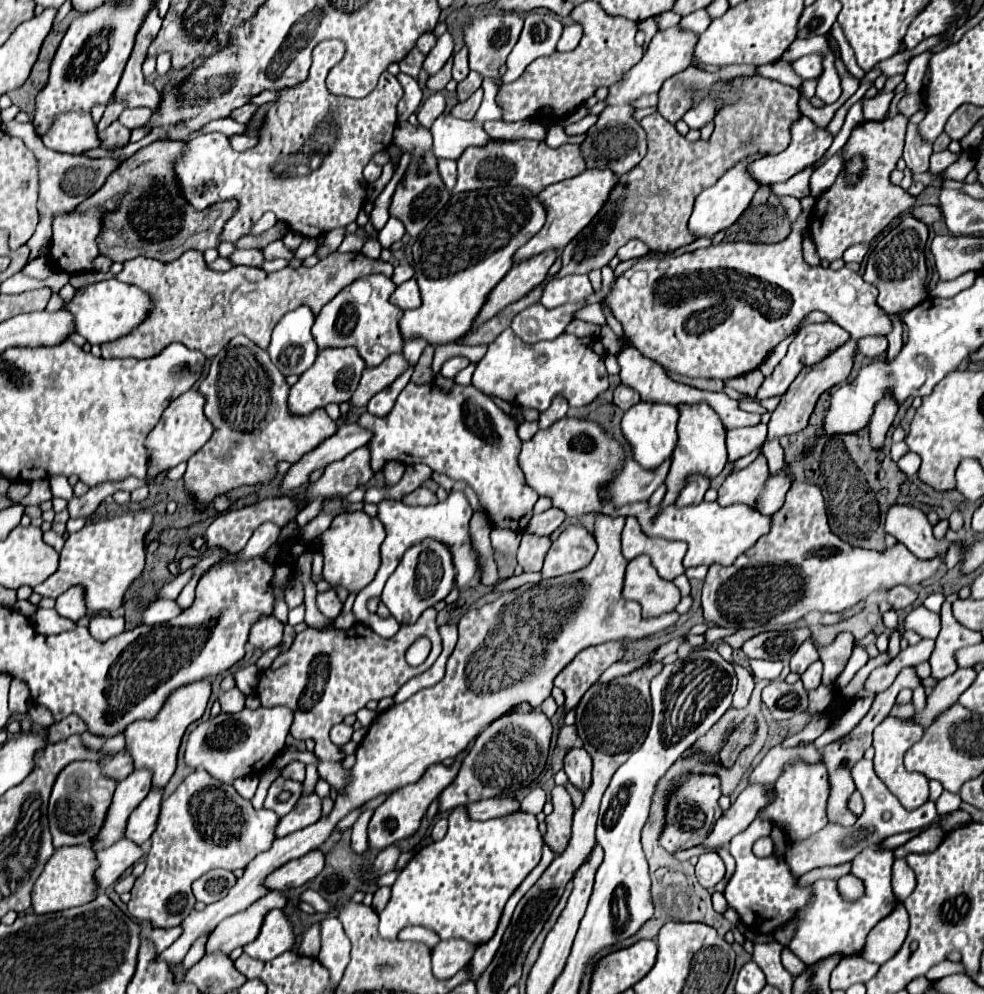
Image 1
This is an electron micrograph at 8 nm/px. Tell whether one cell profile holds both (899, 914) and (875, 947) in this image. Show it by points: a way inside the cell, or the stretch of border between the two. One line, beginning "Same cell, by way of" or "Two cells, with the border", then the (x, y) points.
Same cell, by way of (887, 931)

